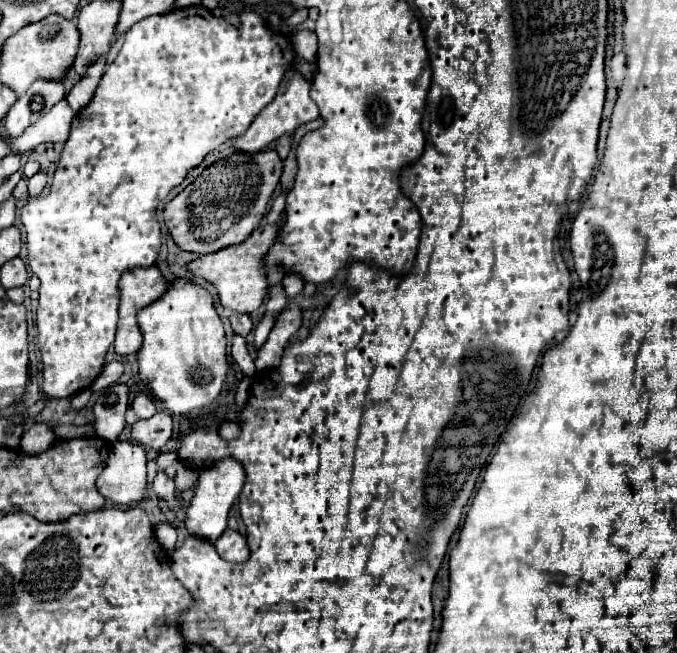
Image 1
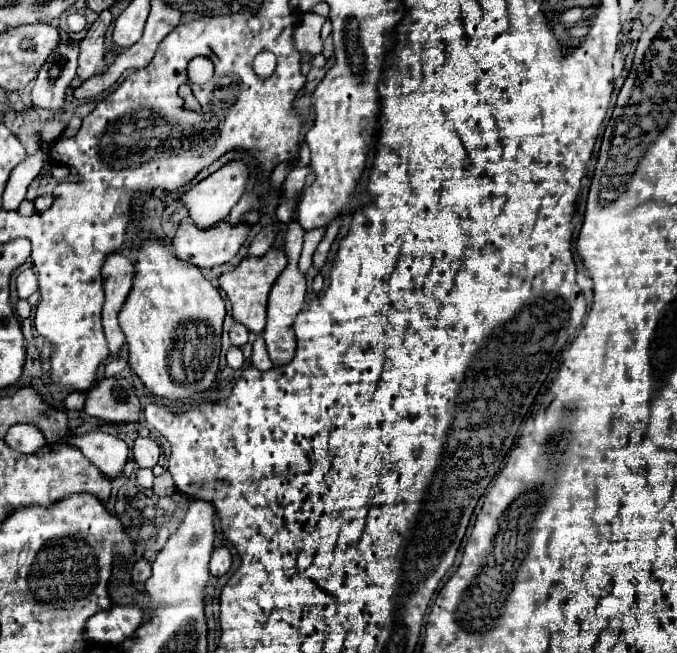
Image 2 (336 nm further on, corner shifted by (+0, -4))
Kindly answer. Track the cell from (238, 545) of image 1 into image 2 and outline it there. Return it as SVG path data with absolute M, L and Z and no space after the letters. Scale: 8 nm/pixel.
M216 547L214 553L212 553L212 559L210 559L210 573L212 575L224 575L232 565L232 555L228 551L228 547Z

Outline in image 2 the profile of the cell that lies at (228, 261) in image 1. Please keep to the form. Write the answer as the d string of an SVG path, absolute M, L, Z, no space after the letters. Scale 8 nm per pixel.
M270 249L262 257L244 257L234 269L230 269L218 277L220 287L224 289L224 293L228 295L230 303L232 303L234 321L242 323L246 329L250 329L254 333L260 333L264 329L268 293L270 293L270 287L274 285L276 277L282 273L284 267L286 267L284 251L282 249Z

